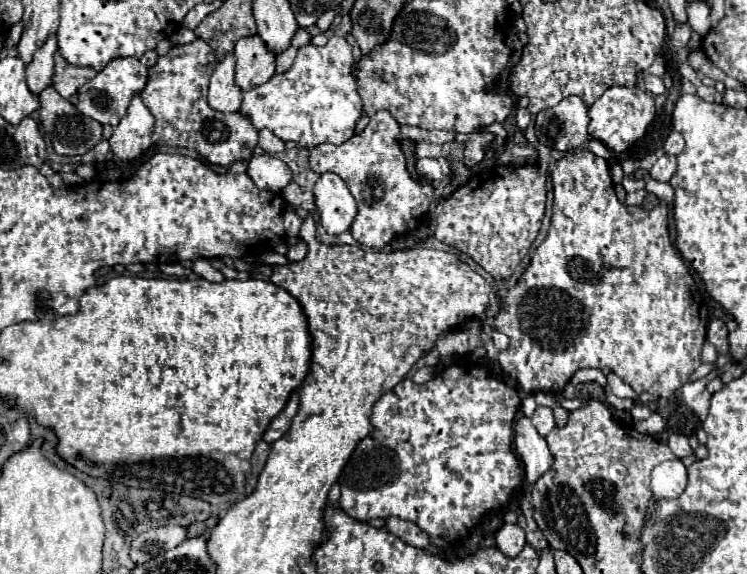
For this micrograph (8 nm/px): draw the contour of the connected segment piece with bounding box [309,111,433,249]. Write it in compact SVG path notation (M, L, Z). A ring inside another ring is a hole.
M379 111L359 135L353 135L343 145L321 143L309 149L309 167L315 173L337 173L349 187L359 207L351 235L371 249L383 249L395 235L417 229L433 201L433 185L413 179L405 167L399 127L389 111Z

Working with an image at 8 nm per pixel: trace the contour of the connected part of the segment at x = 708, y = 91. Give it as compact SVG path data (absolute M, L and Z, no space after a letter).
M699 85L697 87L697 95L703 101L711 101L711 103L721 103L723 101L723 95L715 87L707 87L707 85Z

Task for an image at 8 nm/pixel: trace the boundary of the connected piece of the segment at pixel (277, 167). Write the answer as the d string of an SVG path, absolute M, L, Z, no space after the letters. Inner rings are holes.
M253 155L249 159L247 175L259 189L281 193L291 183L291 169L277 157L271 155Z

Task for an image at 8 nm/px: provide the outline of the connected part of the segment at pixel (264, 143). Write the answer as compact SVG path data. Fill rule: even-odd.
M261 129L259 131L259 147L265 151L265 153L279 153L279 151L283 151L285 149L285 143L279 139L279 137L275 137L269 129Z

